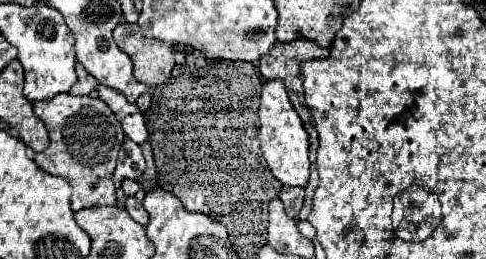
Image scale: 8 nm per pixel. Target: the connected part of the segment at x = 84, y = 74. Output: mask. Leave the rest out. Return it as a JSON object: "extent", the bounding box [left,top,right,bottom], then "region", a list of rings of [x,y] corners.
{"extent":[69,62,99,96],"region":[[[77,62],[77,82],[75,82],[75,86],[69,90],[69,94],[73,94],[73,96],[83,96],[83,94],[91,94],[97,86],[99,86],[99,82],[83,68],[83,64],[79,64]]]}

